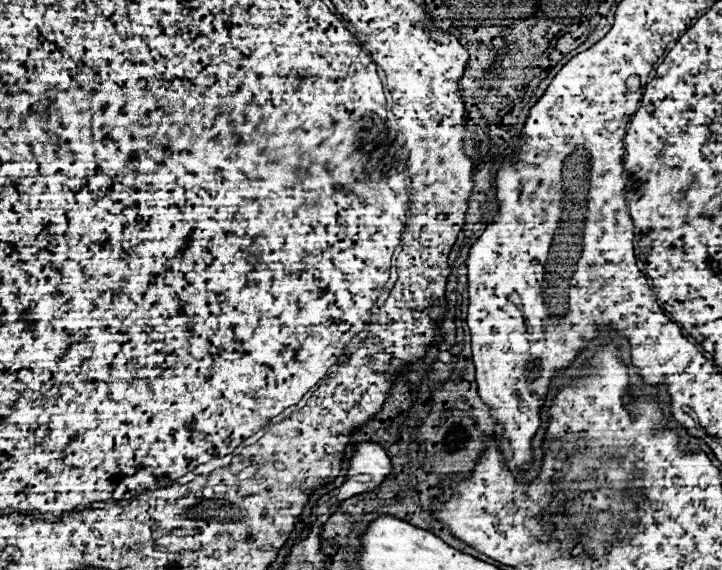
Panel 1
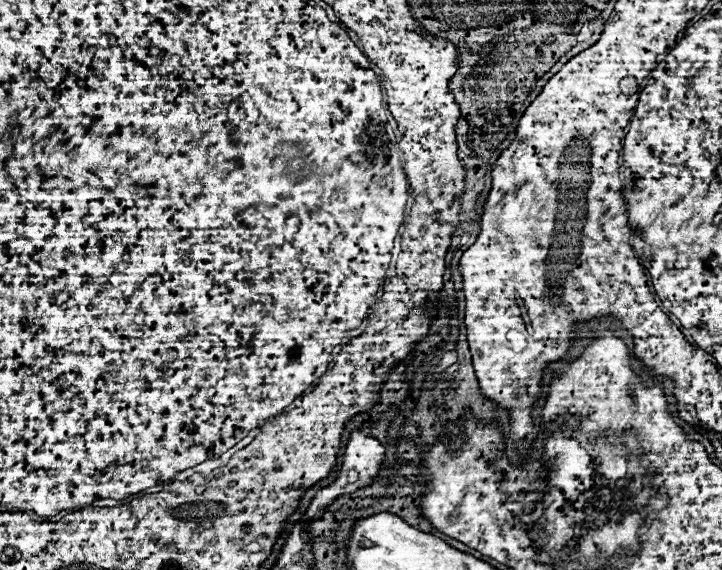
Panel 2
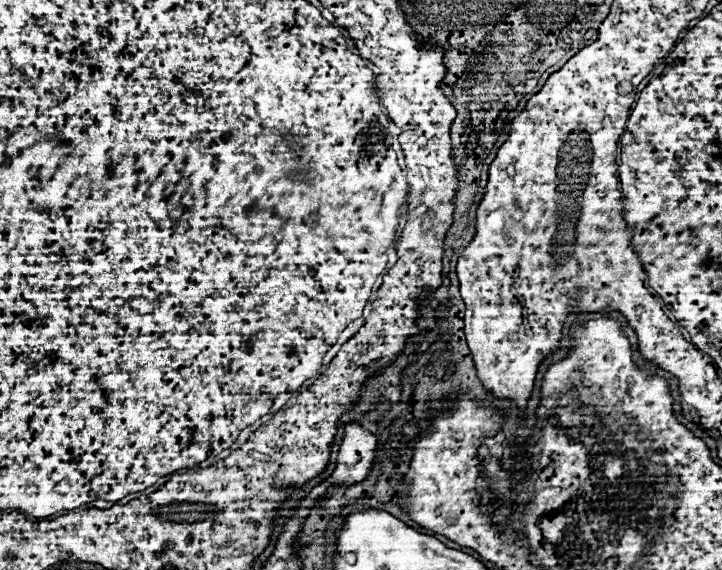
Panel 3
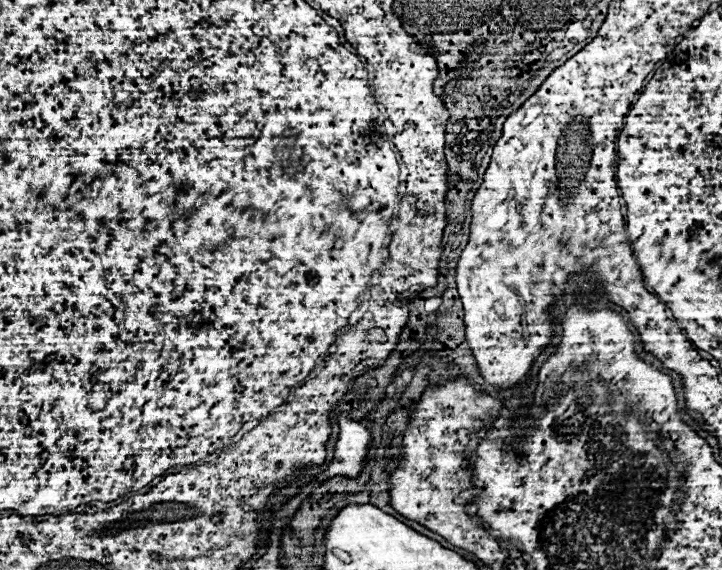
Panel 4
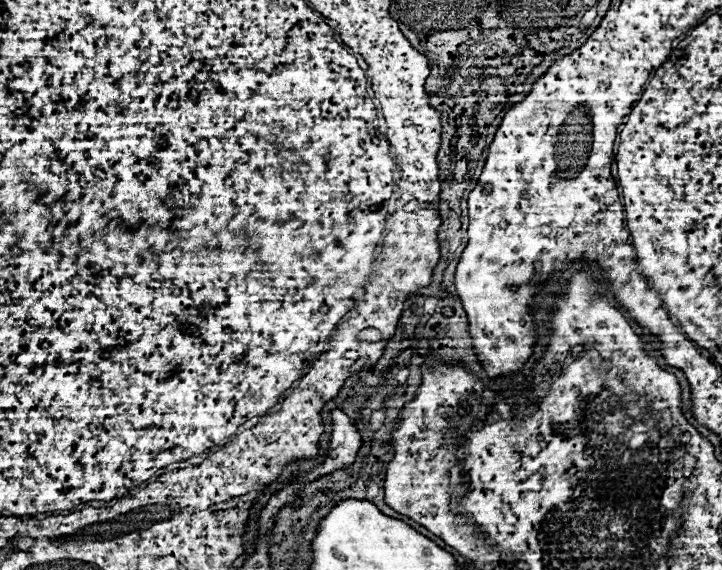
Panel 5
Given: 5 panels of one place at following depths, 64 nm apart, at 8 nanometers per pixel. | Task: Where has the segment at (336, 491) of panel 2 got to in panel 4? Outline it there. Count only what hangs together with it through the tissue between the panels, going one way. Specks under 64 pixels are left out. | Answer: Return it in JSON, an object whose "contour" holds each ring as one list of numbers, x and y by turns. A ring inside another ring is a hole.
{"contour":[[344,416,338,418,338,424,340,424,340,434,338,434,338,442,336,442,336,450,334,450,334,460,330,462,328,470,318,474,314,482,310,482,298,498,292,498,288,504,284,504,280,510,276,510,276,514,280,514,280,518,288,518,292,516,298,506,300,506,300,500,306,498,314,486,320,486,322,482,334,478,334,476,346,476,346,478,356,478,360,476,362,472,362,466,364,466,364,460,368,456,368,446,372,442,372,434,356,424,354,420,348,420]]}

